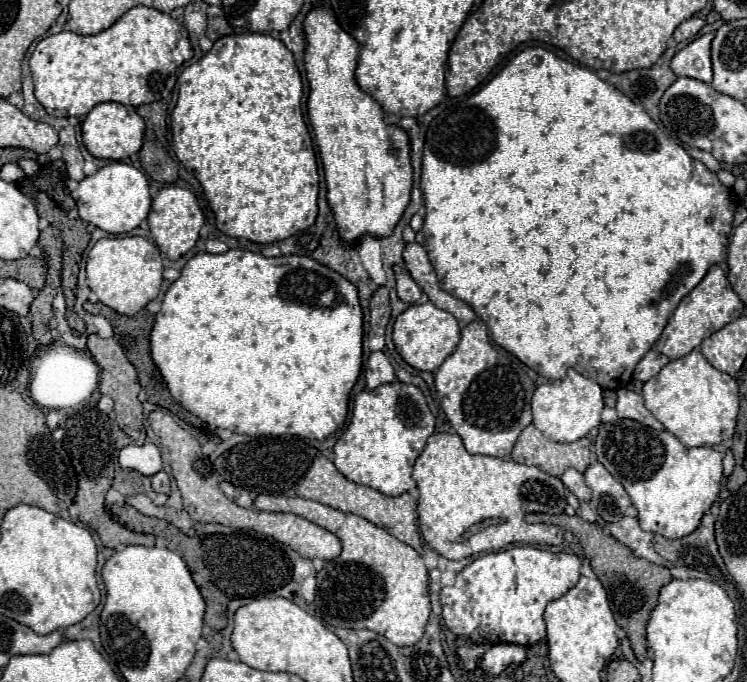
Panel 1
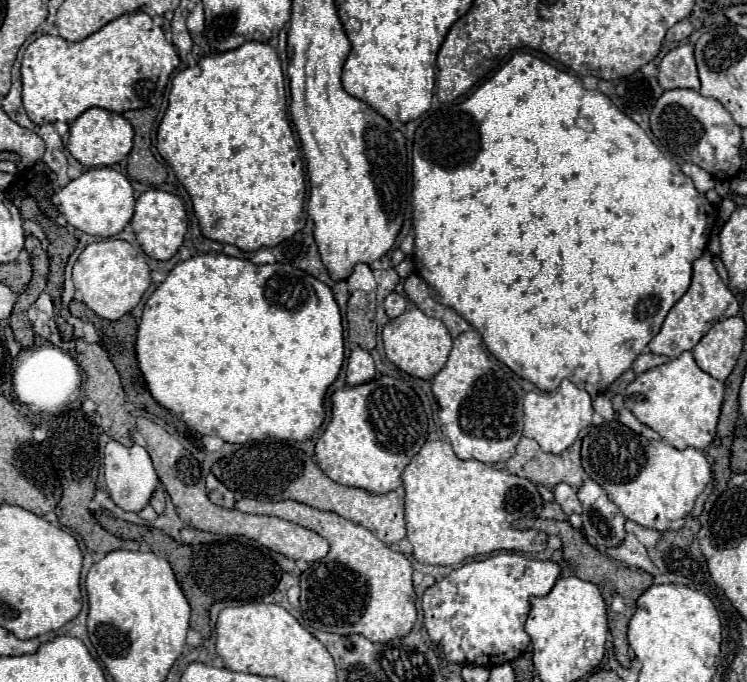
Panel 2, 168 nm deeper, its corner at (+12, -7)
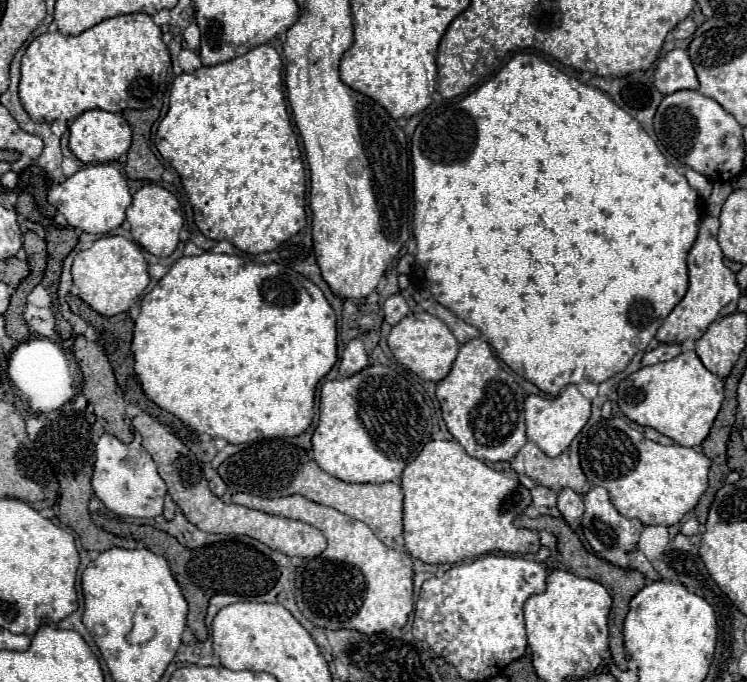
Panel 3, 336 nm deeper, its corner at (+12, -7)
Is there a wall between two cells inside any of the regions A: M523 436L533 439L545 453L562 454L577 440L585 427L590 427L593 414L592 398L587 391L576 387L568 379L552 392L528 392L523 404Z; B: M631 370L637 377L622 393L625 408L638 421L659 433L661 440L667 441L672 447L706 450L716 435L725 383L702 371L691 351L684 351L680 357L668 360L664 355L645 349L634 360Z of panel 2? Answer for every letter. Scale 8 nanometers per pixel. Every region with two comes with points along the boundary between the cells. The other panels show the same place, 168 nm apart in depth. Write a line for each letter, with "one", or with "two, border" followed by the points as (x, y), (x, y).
A: one
B: two, border (668, 360), (652, 367), (636, 375)

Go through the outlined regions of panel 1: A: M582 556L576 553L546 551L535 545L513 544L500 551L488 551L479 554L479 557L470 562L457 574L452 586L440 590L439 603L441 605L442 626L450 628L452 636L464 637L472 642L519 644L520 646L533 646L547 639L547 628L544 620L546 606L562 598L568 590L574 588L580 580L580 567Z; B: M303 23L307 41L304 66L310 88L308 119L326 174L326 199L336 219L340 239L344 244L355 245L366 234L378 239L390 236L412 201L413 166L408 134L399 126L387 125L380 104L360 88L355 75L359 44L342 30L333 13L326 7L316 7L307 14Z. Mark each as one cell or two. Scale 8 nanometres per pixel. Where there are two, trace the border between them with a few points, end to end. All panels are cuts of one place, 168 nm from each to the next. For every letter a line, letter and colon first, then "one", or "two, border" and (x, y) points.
A: one
B: one

